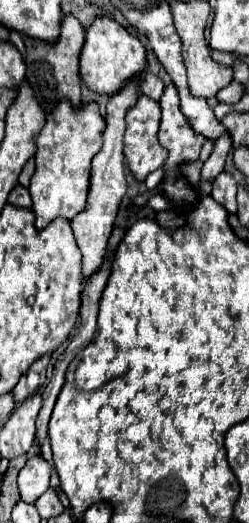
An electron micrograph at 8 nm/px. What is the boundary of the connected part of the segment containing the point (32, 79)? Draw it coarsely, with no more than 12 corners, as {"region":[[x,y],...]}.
{"region":[[65,16],[57,42],[25,38],[27,82],[49,114],[81,106],[85,30]]}

